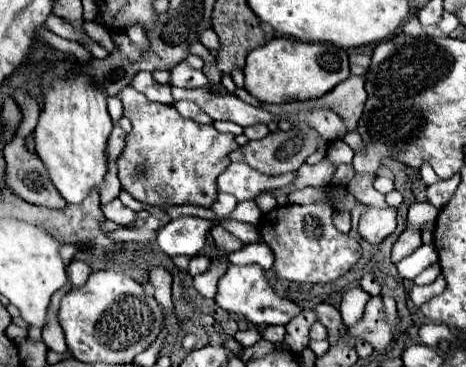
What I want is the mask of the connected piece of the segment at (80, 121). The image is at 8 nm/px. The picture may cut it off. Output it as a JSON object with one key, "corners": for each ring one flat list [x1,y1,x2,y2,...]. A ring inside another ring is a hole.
{"corners":[[56,63,50,71,42,75,44,81,44,107,38,119,38,125,34,129,36,135,36,155,46,165,50,179,54,187,60,191,60,195,66,199,66,203,82,203,90,191,98,191,104,183,106,171,108,171,108,137,112,133,112,119,106,109,106,95,104,91,96,91,96,87,88,87,84,79,66,79,68,71,74,71,72,63]]}

